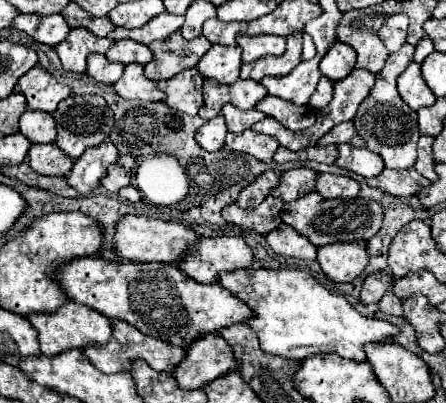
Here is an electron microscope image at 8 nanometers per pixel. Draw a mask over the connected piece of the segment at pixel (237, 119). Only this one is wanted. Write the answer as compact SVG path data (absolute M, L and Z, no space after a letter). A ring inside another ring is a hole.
M228 103L222 107L222 113L224 113L224 119L226 119L230 133L242 133L242 131L250 129L254 123L264 119L264 113L260 113L256 109L242 111L236 105L228 105Z

